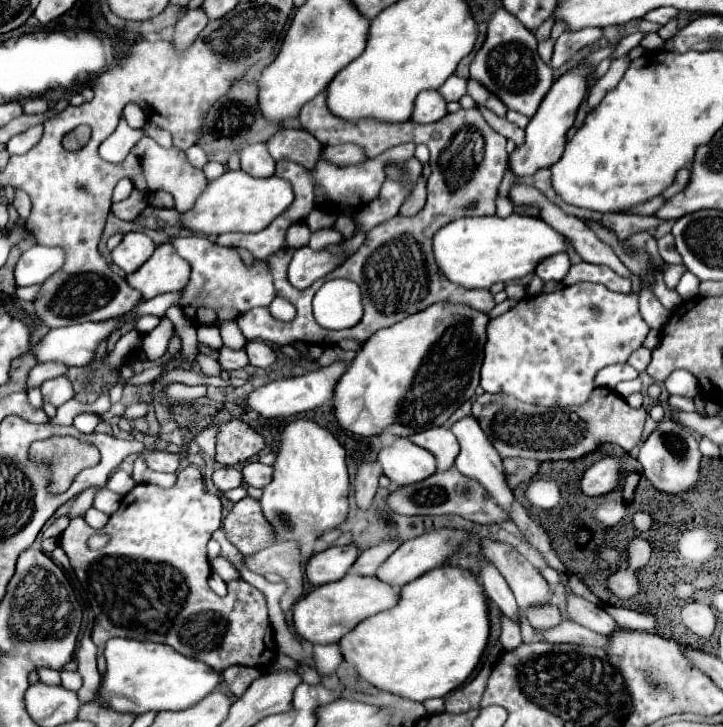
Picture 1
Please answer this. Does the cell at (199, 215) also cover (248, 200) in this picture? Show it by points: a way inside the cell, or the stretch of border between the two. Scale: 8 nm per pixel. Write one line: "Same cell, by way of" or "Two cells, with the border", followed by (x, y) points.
Same cell, by way of (221, 220)

